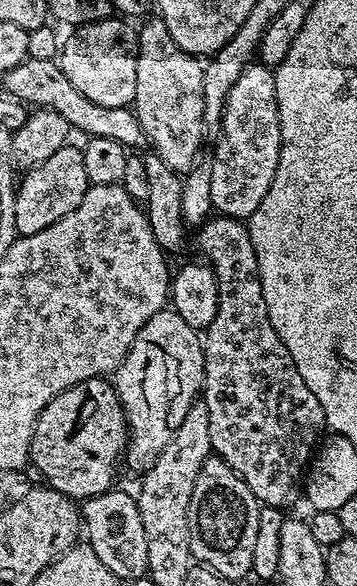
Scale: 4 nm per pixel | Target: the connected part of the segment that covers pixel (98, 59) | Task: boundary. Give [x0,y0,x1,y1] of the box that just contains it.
[57,16,137,108]

